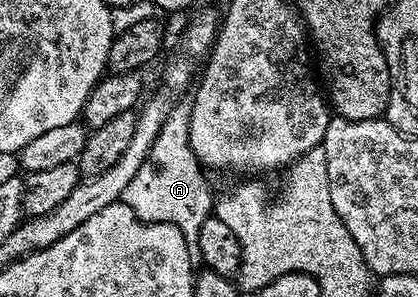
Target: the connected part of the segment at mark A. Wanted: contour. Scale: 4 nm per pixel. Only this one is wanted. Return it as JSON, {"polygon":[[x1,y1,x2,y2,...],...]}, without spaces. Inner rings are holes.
{"polygon":[[182,100,164,120,147,162,132,176,120,200,132,208,142,222,170,223,178,227,190,252,197,253,200,227,212,216,216,201,214,191,201,172,204,173,201,162,190,148,190,102]]}

